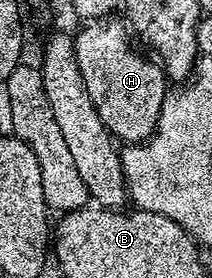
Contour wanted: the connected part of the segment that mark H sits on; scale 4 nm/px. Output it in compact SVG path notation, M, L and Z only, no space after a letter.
M102 18L86 23L85 29L76 33L73 49L79 62L79 74L83 74L83 86L87 86L87 94L91 94L91 102L95 102L95 110L99 110L105 129L118 141L139 144L148 140L157 129L157 119L161 117L161 107L167 95L167 73L156 59L148 60L143 53L133 49L126 21L113 19Z

